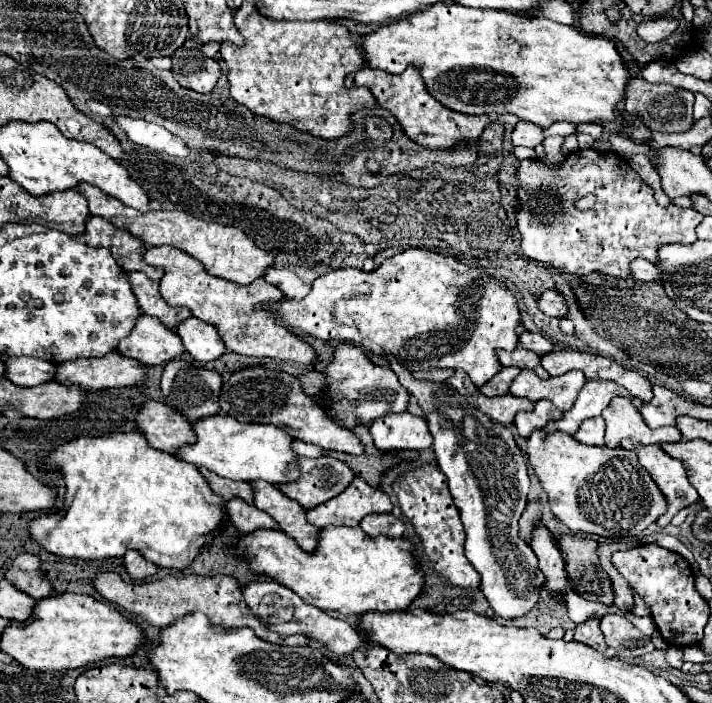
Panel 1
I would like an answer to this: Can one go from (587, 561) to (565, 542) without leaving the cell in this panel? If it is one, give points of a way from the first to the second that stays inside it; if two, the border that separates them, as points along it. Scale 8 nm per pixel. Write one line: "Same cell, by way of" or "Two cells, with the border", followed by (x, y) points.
Same cell, by way of (580, 546)

